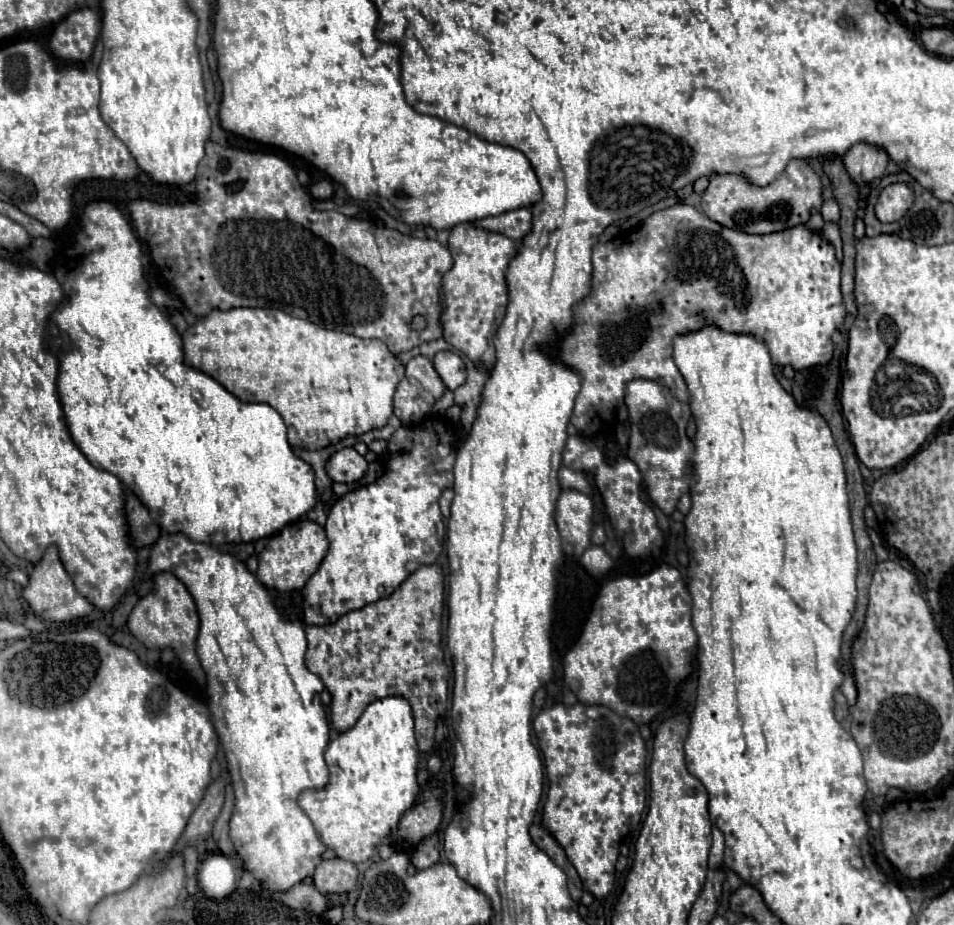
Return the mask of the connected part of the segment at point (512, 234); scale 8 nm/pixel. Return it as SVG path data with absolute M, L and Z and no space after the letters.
M521 207L495 217L485 217L481 221L475 221L473 225L491 233L503 233L509 239L521 239L531 229L531 211L527 207Z

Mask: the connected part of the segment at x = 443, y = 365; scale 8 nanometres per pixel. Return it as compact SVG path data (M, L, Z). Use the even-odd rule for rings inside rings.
M451 351L437 353L433 357L433 365L435 365L439 377L443 379L443 383L447 385L447 389L451 389L451 391L455 391L457 387L461 387L467 381L463 359Z

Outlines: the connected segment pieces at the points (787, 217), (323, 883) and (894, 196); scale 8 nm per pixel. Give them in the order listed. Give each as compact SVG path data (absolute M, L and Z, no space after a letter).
M793 159L787 169L767 187L753 185L745 179L745 175L727 173L713 175L709 187L703 193L701 207L709 219L743 233L773 233L783 231L801 223L807 223L811 213L821 207L821 177L813 171L809 161Z
M343 859L323 861L313 875L313 883L321 893L349 893L355 889L359 879L361 873L357 865Z
M893 183L885 187L875 205L875 214L881 223L899 221L913 205L913 191L907 183Z

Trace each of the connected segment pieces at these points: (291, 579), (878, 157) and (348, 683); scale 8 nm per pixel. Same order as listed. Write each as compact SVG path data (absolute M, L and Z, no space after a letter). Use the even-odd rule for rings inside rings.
M299 521L287 525L281 533L273 535L269 545L259 553L259 569L257 579L275 591L299 591L311 579L311 575L319 569L319 563L325 559L329 551L329 541L325 537L325 529L315 521Z
M857 143L843 155L843 163L855 183L869 183L885 173L889 155L879 145Z
M439 563L423 565L411 573L399 589L387 597L379 599L359 611L343 615L337 623L325 627L305 627L307 633L307 667L319 675L331 693L331 721L337 731L347 731L355 725L359 715L375 699L387 695L405 697L411 703L415 717L415 735L419 749L431 751L435 737L435 721L445 713L447 707L447 681L449 669L445 665L445 653L441 645L441 615L443 615L443 569Z

